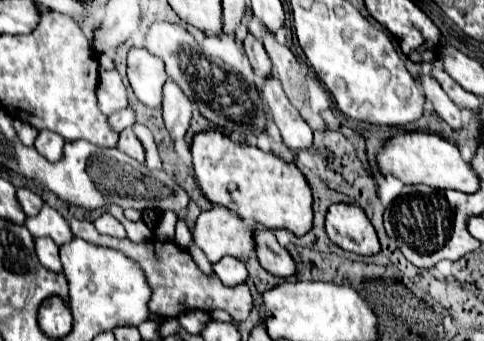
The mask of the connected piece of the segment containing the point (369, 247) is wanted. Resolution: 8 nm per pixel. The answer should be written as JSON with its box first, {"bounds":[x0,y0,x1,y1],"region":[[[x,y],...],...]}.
{"bounds":[326,204,380,256],"region":[[[332,204],[326,214],[326,234],[342,250],[362,256],[380,252],[376,230],[360,206]]]}

